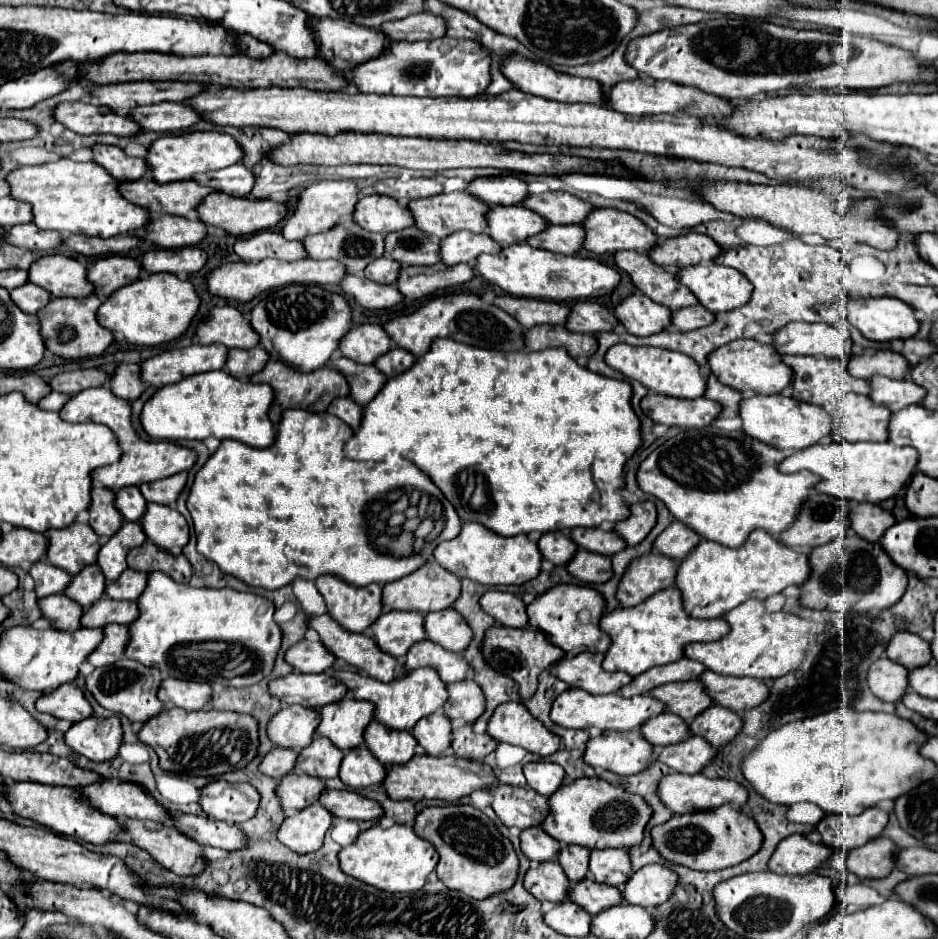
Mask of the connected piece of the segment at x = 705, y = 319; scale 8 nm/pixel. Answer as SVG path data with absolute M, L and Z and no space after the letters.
M692 305L682 311L674 311L672 325L680 331L692 331L692 329L708 327L710 323L714 323L714 319L716 319L716 313L706 311L706 307L702 305Z

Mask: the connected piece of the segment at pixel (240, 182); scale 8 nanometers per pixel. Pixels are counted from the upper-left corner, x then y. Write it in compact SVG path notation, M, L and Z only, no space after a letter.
M236 163L222 171L210 171L210 187L226 195L246 197L254 187L254 175L244 163Z

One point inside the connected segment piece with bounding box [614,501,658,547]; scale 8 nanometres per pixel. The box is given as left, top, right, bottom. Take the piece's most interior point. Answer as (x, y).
(642, 518)

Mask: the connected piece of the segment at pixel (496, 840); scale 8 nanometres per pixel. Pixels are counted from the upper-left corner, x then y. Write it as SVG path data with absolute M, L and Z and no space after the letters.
M446 805L446 807L426 807L422 813L418 813L416 817L416 825L414 825L414 833L418 833L422 839L430 841L438 855L438 867L436 873L440 877L440 881L450 887L456 889L472 899L488 899L490 895L498 895L502 891L512 889L516 877L518 877L518 869L520 869L520 861L518 855L512 847L512 843L502 835L498 827L476 807L472 805Z

